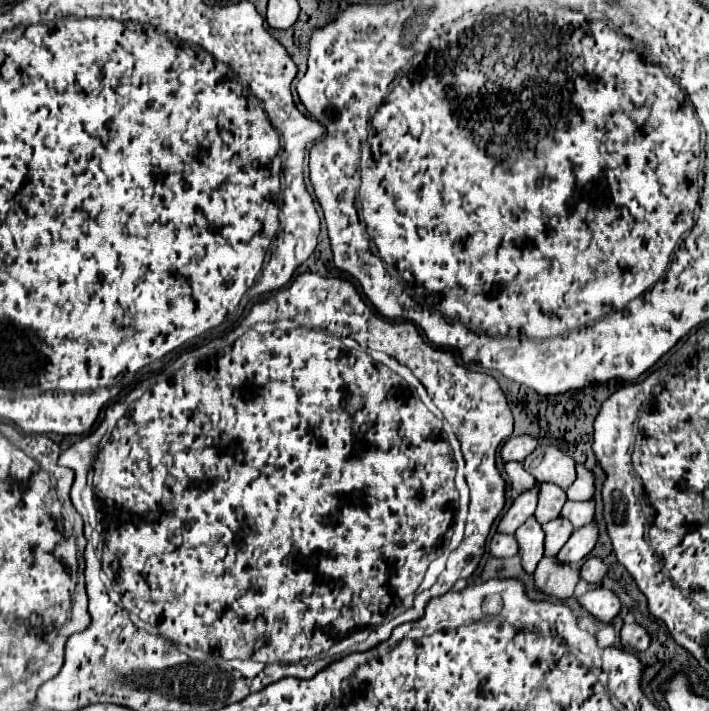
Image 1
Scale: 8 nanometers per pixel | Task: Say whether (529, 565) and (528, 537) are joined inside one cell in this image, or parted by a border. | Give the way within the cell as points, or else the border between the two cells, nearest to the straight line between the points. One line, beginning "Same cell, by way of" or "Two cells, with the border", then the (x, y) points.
Same cell, by way of (527, 551)

